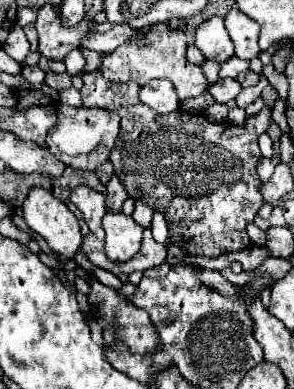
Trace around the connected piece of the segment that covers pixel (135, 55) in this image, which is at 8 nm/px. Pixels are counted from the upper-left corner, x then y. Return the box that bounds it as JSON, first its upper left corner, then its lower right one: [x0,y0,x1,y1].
[99,23,209,99]

